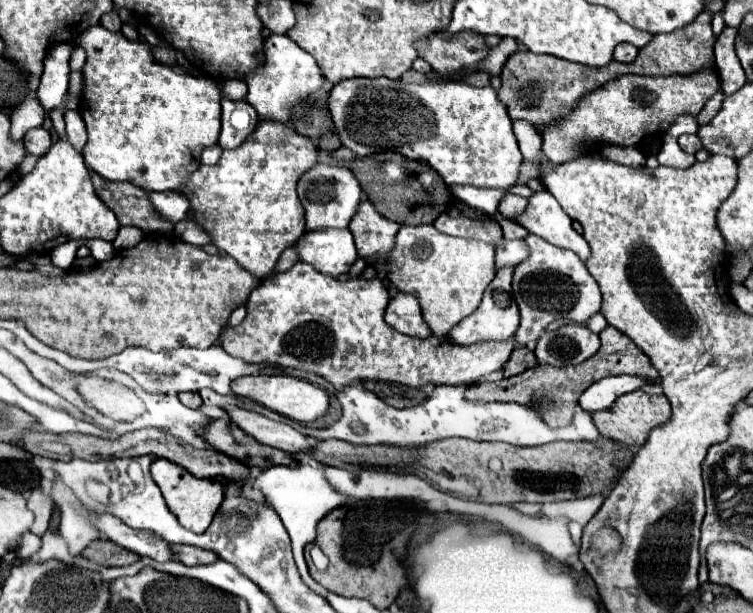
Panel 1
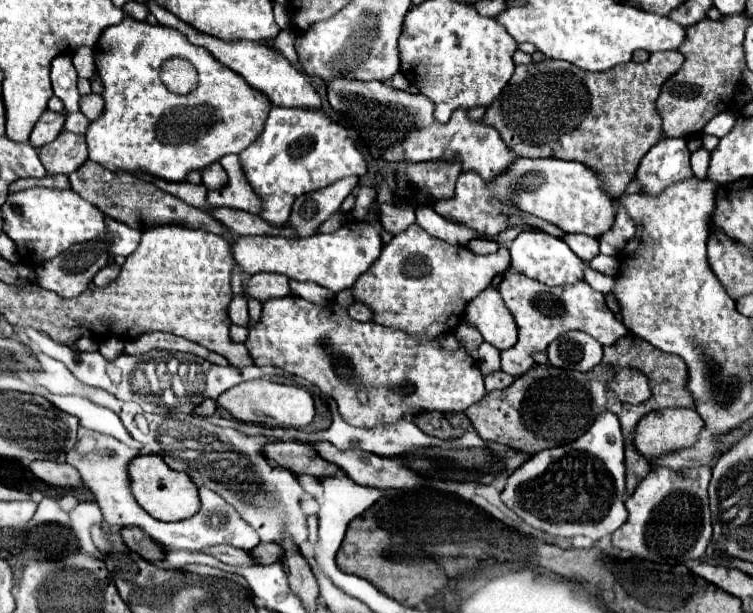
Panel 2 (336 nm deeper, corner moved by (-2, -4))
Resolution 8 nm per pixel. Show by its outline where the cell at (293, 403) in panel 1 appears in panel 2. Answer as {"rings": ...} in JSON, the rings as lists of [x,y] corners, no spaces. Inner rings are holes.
{"rings":[[[251,380],[251,382],[243,382],[227,392],[223,392],[217,398],[217,404],[221,408],[225,408],[235,420],[241,422],[253,422],[253,424],[263,424],[269,428],[281,428],[281,426],[289,426],[289,428],[303,428],[307,424],[311,424],[313,416],[315,416],[315,406],[313,406],[313,398],[309,392],[305,392],[303,388],[297,386],[287,386],[287,384],[275,384],[269,380]]]}

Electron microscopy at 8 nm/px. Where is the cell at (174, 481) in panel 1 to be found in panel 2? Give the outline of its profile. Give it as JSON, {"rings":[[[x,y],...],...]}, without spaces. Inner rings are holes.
{"rings":[[[149,454],[149,456],[135,456],[131,464],[127,466],[131,492],[137,500],[137,504],[163,522],[177,522],[185,520],[187,516],[193,516],[199,510],[199,494],[197,486],[191,482],[191,478],[185,472],[171,470],[161,456]]]}

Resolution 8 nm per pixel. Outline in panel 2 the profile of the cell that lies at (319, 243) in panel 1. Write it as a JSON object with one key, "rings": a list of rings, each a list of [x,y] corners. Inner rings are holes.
{"rings":[[[375,204],[375,212],[369,214],[363,222],[353,222],[349,226],[341,226],[331,234],[315,234],[311,238],[283,238],[283,236],[239,236],[233,242],[233,256],[243,272],[277,272],[291,280],[299,282],[317,282],[331,292],[341,292],[351,288],[355,280],[379,258],[383,242],[381,242],[381,222],[379,222],[379,206]]]}

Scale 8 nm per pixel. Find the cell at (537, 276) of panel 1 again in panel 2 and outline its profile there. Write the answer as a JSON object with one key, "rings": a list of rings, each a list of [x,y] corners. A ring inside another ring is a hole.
{"rings":[[[505,272],[503,280],[499,284],[499,294],[513,314],[513,320],[519,330],[519,340],[513,348],[501,352],[501,370],[511,376],[521,376],[537,362],[533,360],[533,354],[545,352],[547,346],[563,332],[569,330],[583,330],[591,334],[597,342],[603,346],[615,344],[619,338],[623,338],[629,330],[623,322],[615,318],[615,314],[609,310],[607,300],[601,292],[595,292],[587,282],[583,284],[565,284],[559,288],[549,288],[545,284],[539,284],[537,280],[531,280],[517,272]]]}

